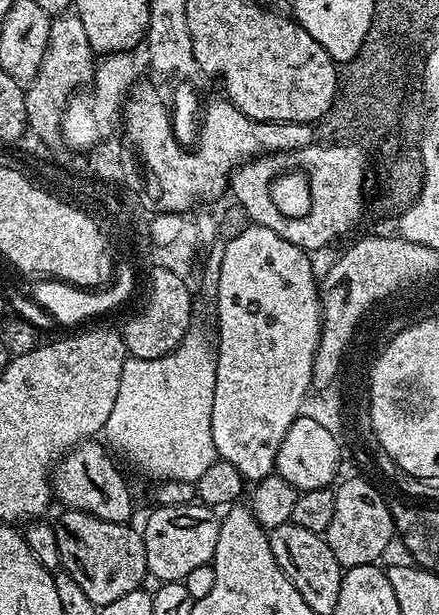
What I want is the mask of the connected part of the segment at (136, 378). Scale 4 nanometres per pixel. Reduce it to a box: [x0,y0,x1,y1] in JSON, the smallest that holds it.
[104,328,218,482]

